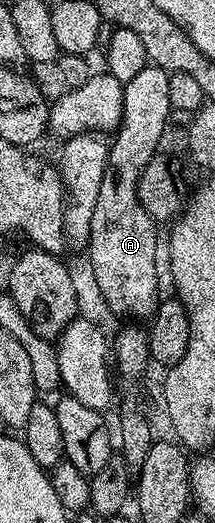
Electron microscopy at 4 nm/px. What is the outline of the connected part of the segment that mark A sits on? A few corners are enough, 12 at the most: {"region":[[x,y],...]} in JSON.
{"region":[[169,73],[123,85],[87,255],[106,306],[152,317],[157,228],[137,183],[173,112]]}

